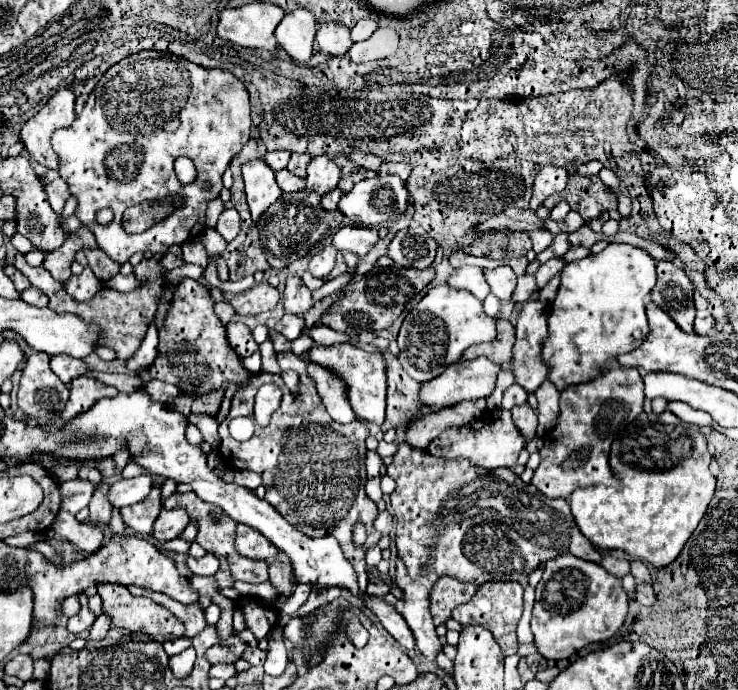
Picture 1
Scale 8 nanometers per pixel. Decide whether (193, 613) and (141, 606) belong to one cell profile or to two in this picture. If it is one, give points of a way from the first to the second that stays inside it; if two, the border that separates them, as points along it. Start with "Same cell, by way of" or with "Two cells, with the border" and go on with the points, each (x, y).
Two cells, with the border (127, 588), (133, 596), (149, 597), (152, 601), (168, 609), (172, 615), (176, 616), (176, 619), (179, 619), (184, 624), (183, 636)

